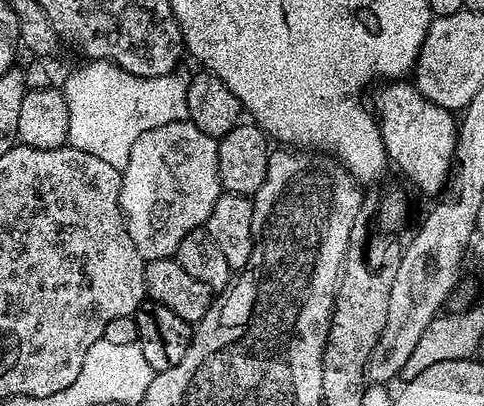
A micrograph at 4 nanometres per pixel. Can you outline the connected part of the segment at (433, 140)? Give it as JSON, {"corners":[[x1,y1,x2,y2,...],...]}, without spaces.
{"corners":[[406,79,383,80,373,93,372,109,378,118,387,158,398,164,399,171,420,192,441,194,447,188,455,166,454,152,458,143,455,114,423,97]]}

